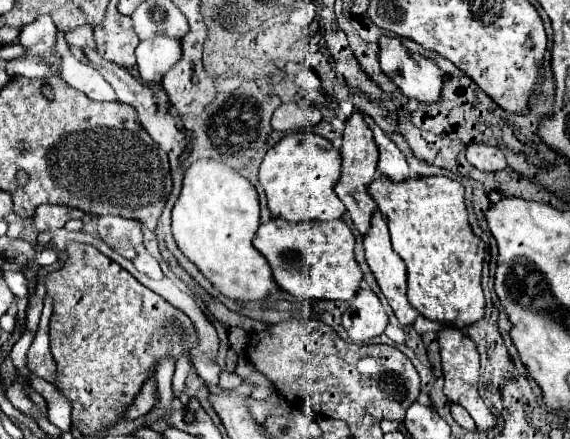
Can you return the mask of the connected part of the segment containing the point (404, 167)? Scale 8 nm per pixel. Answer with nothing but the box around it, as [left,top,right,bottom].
[368,121,410,181]

